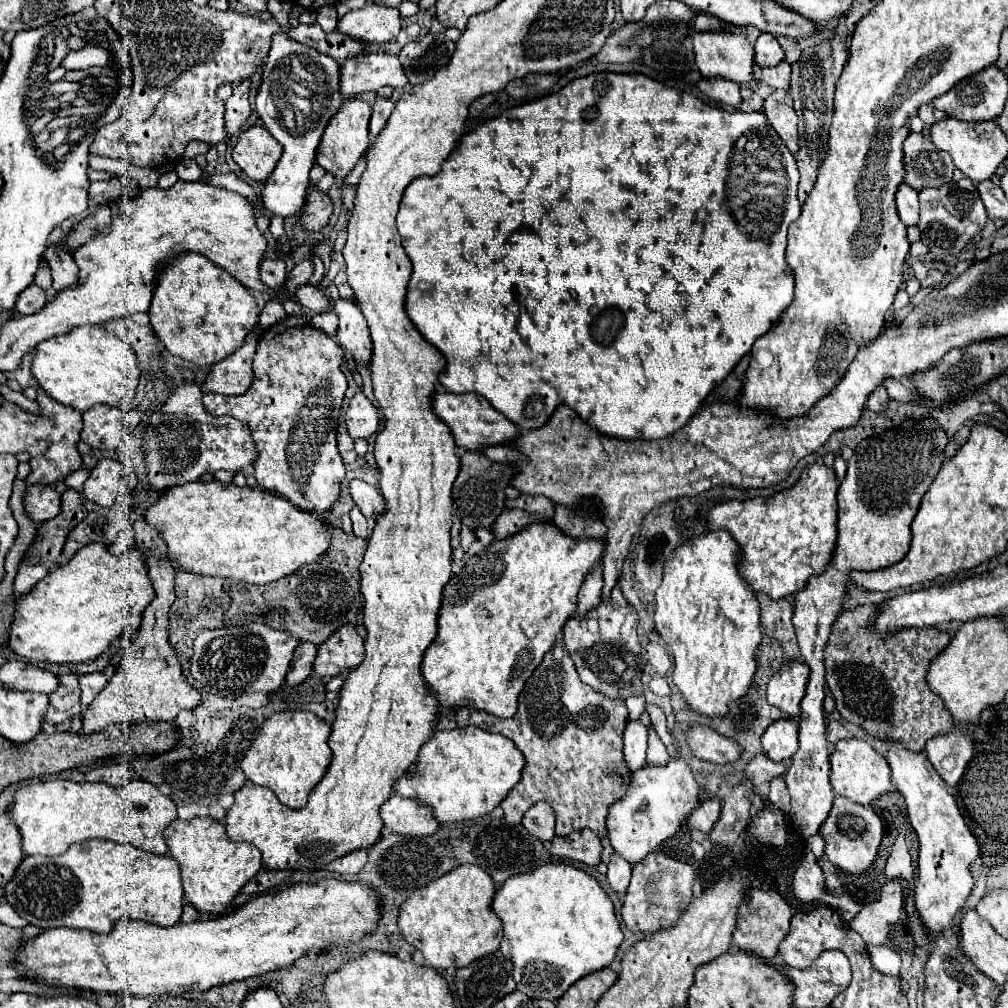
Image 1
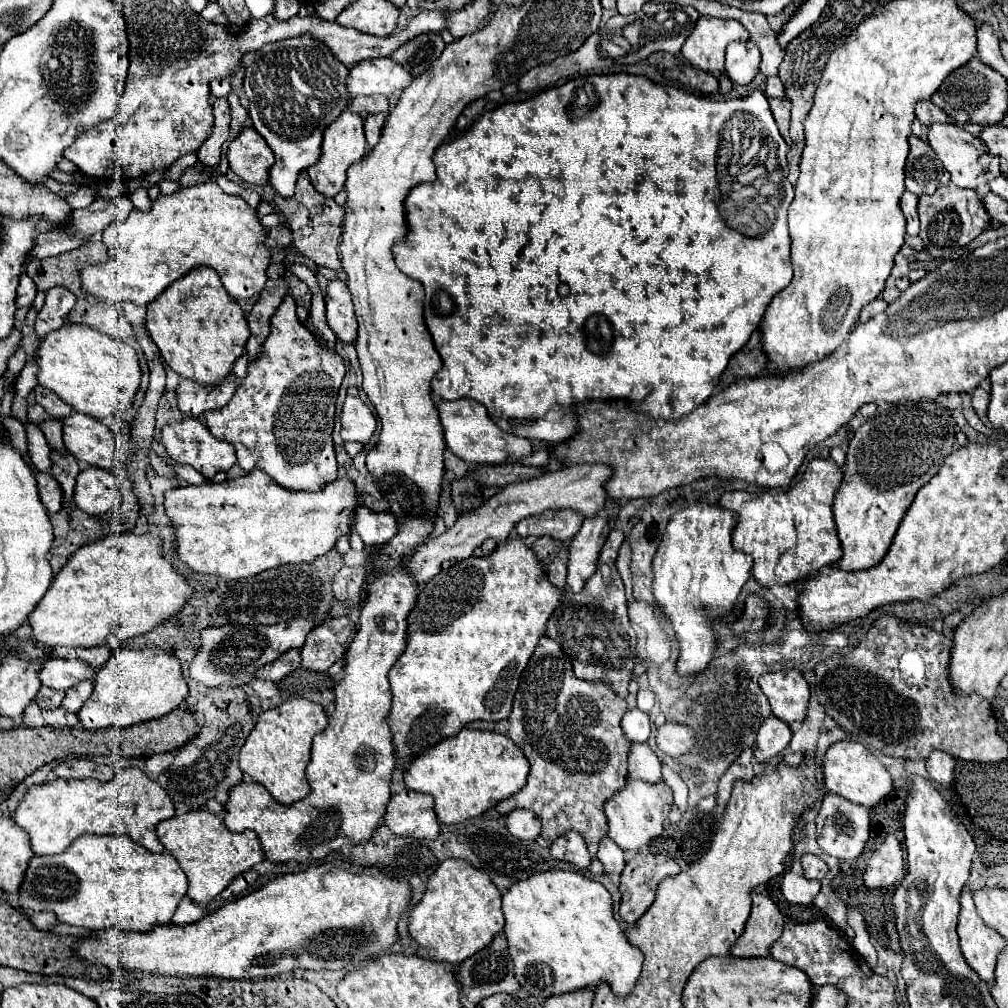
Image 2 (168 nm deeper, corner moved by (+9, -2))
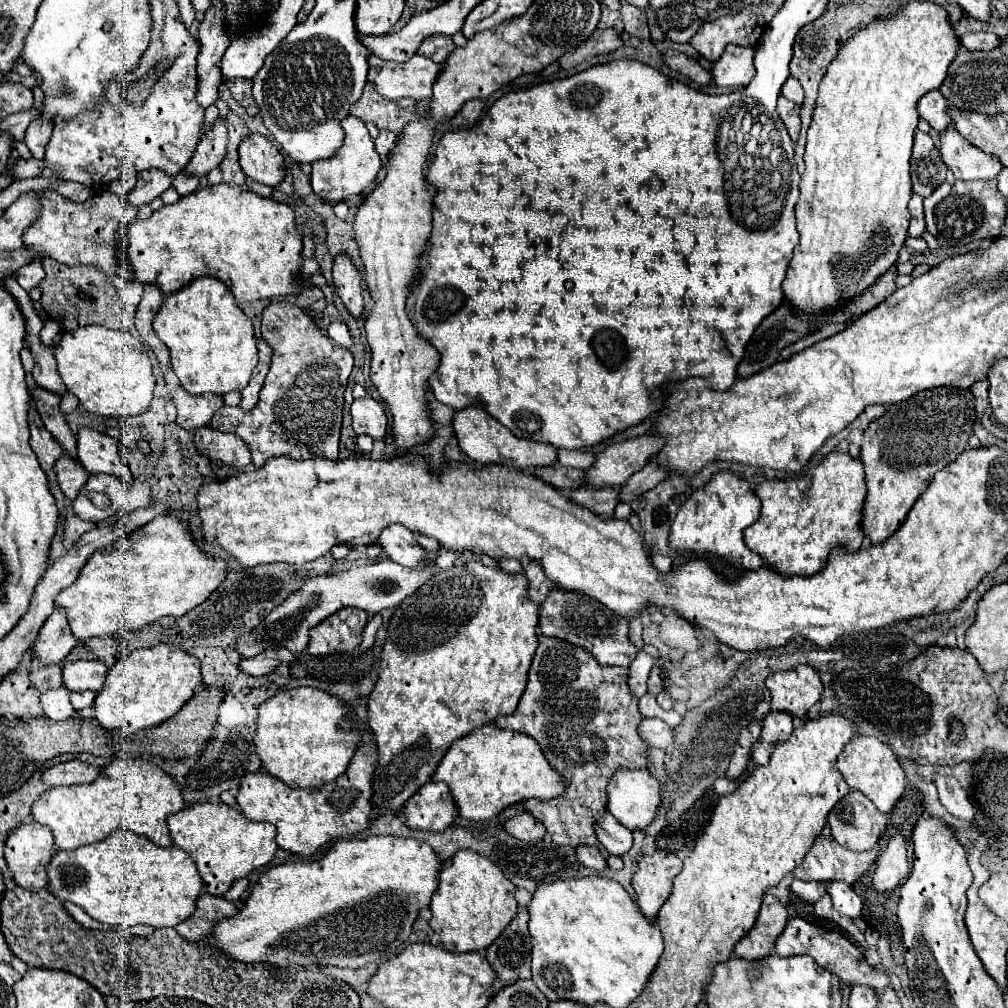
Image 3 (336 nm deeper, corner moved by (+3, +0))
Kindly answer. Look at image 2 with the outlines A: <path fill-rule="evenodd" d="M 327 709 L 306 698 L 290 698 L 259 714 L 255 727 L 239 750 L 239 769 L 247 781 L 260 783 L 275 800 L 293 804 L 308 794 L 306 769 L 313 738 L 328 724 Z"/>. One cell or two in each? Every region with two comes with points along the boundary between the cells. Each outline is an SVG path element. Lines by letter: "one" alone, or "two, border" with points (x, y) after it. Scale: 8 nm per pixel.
A: one

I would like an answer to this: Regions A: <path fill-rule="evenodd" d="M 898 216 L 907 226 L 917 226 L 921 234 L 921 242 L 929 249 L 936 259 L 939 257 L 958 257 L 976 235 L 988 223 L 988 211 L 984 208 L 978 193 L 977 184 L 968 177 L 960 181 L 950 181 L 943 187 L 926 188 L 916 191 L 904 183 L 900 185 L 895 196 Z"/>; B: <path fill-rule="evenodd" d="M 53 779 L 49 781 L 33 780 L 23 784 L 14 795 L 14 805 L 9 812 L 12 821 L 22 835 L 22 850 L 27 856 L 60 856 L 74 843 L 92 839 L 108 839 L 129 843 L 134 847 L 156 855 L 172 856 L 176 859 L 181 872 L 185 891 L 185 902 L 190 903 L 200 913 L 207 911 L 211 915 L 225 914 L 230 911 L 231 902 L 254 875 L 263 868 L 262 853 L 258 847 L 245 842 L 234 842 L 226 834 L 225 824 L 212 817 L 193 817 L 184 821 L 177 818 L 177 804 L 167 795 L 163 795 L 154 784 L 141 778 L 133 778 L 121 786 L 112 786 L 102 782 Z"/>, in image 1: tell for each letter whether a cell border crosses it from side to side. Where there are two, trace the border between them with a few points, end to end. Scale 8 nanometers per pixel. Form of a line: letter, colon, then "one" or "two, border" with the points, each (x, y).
A: two, border (919, 191), (919, 217), (917, 225)
B: two, border (177, 818), (162, 832), (169, 853)

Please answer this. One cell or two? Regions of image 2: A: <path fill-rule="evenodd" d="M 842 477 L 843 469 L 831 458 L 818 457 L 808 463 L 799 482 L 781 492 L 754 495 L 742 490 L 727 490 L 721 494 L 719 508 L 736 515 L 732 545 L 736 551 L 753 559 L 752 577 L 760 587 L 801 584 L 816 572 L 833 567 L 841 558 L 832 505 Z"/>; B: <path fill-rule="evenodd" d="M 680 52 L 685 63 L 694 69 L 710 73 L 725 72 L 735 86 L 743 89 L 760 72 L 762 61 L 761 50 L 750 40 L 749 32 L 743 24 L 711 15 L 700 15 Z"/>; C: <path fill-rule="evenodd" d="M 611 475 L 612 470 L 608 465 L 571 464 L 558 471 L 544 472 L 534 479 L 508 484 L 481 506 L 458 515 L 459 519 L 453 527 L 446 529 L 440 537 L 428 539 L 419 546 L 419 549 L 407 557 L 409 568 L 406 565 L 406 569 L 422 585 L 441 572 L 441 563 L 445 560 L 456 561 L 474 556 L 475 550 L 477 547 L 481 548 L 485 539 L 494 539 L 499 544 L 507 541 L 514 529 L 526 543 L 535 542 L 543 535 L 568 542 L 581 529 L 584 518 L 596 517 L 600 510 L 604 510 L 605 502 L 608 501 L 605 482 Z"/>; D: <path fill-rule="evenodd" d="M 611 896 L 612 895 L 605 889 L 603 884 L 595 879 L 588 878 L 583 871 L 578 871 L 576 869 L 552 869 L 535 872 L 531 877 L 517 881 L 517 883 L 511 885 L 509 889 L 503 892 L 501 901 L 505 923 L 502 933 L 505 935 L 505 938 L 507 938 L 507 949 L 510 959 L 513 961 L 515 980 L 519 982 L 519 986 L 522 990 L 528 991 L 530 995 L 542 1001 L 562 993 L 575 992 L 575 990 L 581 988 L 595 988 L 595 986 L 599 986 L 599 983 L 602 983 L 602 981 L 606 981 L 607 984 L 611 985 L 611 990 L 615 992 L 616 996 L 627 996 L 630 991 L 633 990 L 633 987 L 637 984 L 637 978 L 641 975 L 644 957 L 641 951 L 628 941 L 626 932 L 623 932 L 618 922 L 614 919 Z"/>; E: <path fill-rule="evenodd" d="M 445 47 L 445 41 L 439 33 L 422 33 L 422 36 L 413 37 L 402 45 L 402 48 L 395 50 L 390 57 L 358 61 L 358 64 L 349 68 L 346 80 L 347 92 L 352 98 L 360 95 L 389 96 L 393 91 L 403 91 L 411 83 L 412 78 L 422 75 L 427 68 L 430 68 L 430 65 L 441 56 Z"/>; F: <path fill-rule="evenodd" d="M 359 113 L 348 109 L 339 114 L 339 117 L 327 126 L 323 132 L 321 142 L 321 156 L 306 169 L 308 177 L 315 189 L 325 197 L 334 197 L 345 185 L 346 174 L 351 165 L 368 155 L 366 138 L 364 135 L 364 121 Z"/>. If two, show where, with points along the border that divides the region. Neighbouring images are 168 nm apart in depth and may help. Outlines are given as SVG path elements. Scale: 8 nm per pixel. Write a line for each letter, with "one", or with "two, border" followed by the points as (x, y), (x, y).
A: one
B: two, border (749, 40), (732, 41), (725, 48), (725, 71)
C: two, border (584, 517), (572, 508), (548, 509), (538, 514), (524, 516), (514, 525), (514, 528)
D: one
E: two, border (389, 58), (400, 64), (412, 77)
F: one

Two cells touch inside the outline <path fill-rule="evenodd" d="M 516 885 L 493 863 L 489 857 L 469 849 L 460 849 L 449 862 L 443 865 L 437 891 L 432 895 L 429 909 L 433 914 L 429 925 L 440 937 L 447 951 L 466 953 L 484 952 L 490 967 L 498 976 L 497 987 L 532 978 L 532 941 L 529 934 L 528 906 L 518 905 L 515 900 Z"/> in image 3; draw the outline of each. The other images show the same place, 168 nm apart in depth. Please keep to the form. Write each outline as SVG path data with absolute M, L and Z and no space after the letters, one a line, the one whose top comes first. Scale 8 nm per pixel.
M460 849L443 865L437 891L429 909L433 914L429 925L440 937L447 951L484 952L511 923L518 911L516 885L489 857L469 849Z
M519 904L511 923L484 951L490 967L497 973L497 987L532 978L529 917L528 906Z

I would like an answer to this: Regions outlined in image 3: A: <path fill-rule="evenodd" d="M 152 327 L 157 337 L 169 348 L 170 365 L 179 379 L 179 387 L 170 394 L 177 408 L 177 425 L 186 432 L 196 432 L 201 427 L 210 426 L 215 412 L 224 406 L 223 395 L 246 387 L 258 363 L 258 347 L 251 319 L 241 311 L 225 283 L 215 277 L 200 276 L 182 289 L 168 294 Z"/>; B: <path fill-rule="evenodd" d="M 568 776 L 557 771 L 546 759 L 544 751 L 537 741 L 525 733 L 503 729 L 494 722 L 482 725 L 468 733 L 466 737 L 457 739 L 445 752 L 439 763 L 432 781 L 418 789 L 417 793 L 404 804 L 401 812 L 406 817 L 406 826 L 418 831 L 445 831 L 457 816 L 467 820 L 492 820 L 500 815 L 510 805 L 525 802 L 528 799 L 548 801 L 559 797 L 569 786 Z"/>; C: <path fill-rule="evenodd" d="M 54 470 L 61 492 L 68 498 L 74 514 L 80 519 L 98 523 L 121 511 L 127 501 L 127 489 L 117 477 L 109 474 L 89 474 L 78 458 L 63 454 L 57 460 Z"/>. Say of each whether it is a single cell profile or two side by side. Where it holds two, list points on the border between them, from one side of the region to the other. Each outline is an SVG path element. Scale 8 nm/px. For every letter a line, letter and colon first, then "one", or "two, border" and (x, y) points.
A: two, border (179, 386), (195, 396), (212, 393), (222, 397)
B: two, border (432, 781), (441, 781), (448, 787), (456, 804), (458, 815)
C: two, border (90, 474), (78, 492), (69, 501)

